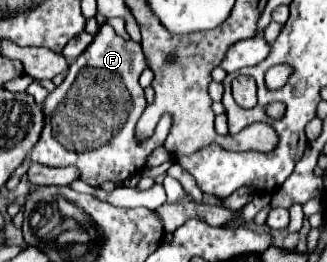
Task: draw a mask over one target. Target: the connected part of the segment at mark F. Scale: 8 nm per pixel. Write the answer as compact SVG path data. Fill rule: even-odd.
M103 24L85 54L71 62L65 80L45 98L45 126L31 150L31 160L53 168L77 166L81 180L89 186L107 180L123 184L123 180L141 172L147 156L163 146L173 126L173 120L165 116L149 140L135 140L135 124L145 110L145 96L139 86L139 74L145 68L141 44L121 38L109 24ZM55 132L61 132L61 140Z

